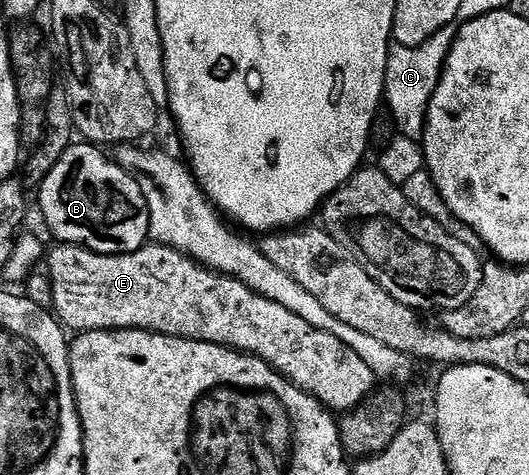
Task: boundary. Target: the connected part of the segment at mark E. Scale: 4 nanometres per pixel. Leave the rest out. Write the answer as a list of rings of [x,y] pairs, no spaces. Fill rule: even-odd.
[[[60,243],[56,247],[48,253],[50,293],[54,296],[52,309],[67,330],[91,333],[93,329],[146,329],[149,333],[224,345],[267,361],[294,386],[303,389],[309,397],[315,397],[331,411],[355,409],[376,388],[372,367],[368,367],[368,363],[364,363],[352,347],[328,335],[328,331],[312,327],[312,323],[304,323],[304,319],[300,319],[300,315],[292,315],[288,307],[280,307],[280,303],[272,303],[272,299],[259,297],[236,278],[215,273],[172,247],[147,243],[131,253],[116,255],[93,253],[83,245]]]

